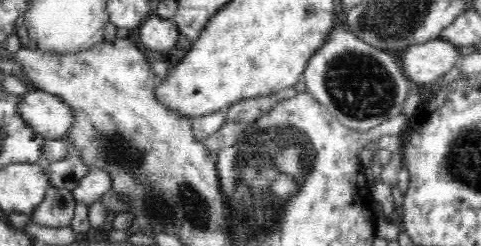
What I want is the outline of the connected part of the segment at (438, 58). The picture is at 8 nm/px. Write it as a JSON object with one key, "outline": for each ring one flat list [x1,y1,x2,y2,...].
{"outline":[[442,39,418,44,396,54,406,77,419,86,438,82,454,68,459,56,459,48]]}

